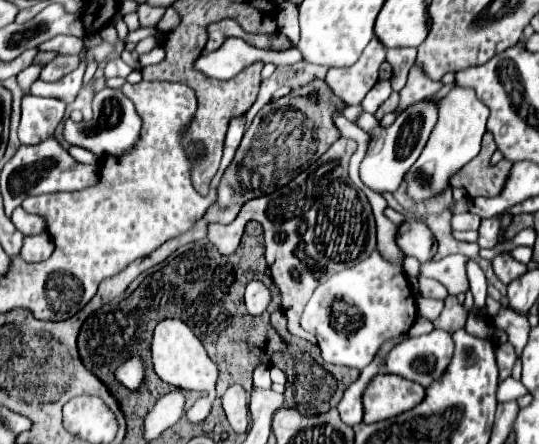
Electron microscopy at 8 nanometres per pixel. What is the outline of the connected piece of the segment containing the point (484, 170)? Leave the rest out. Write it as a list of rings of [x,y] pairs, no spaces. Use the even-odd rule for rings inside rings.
[[[487,131],[483,135],[483,147],[481,153],[469,163],[465,165],[457,177],[453,177],[453,187],[465,187],[469,197],[493,197],[497,193],[501,193],[501,189],[505,187],[505,181],[509,179],[509,161],[501,161],[495,167],[489,165],[489,157],[495,151],[495,141],[493,135]]]

